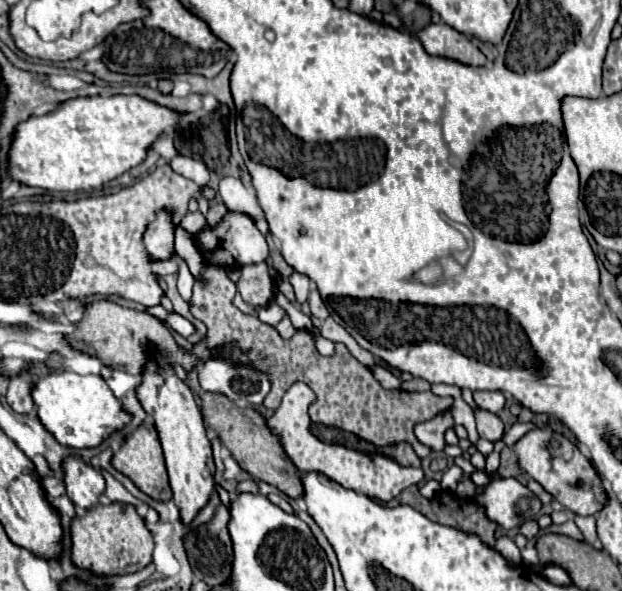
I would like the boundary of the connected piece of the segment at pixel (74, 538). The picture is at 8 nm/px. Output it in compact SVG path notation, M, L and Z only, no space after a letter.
M127 503L93 505L83 517L73 517L71 521L71 561L75 567L95 575L135 573L151 563L153 547L153 535L147 531L135 507Z

